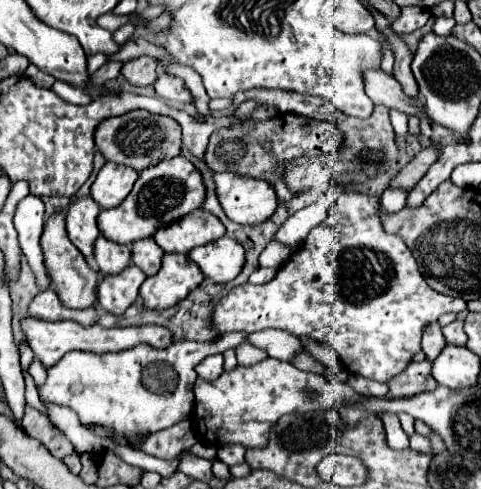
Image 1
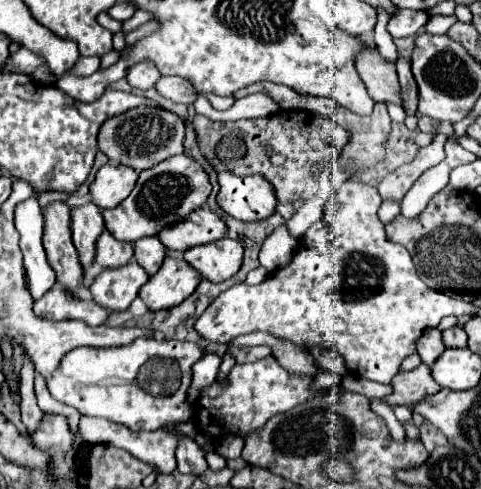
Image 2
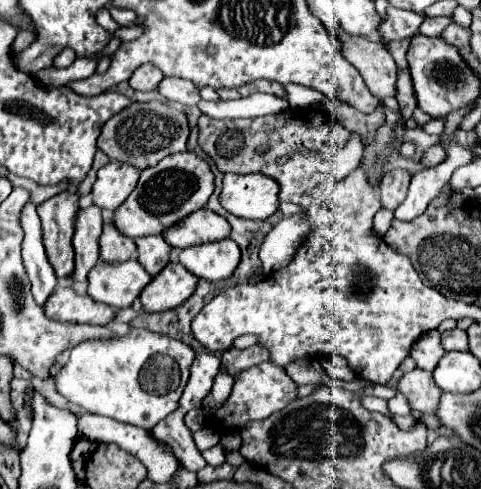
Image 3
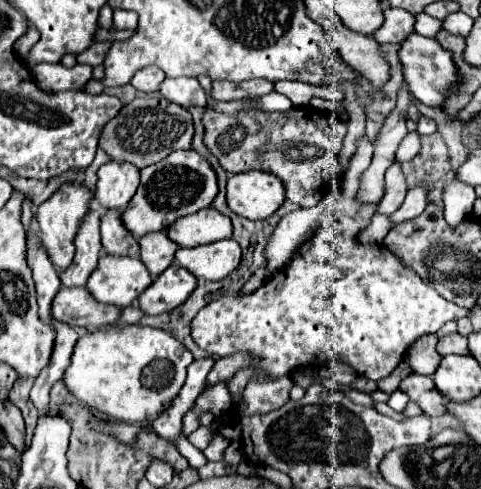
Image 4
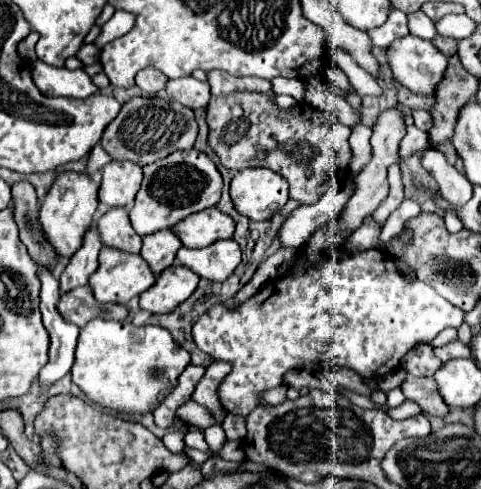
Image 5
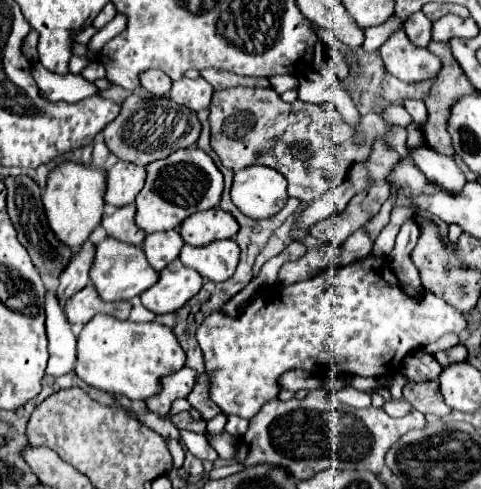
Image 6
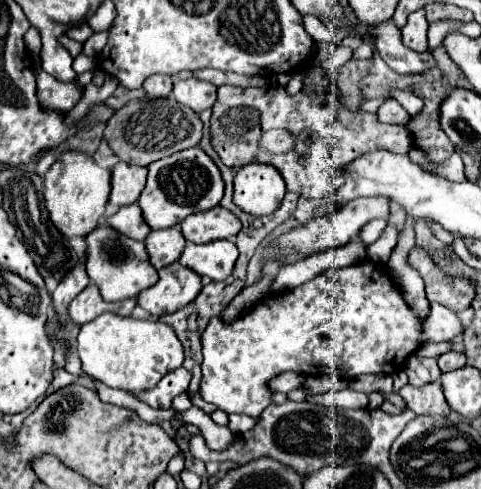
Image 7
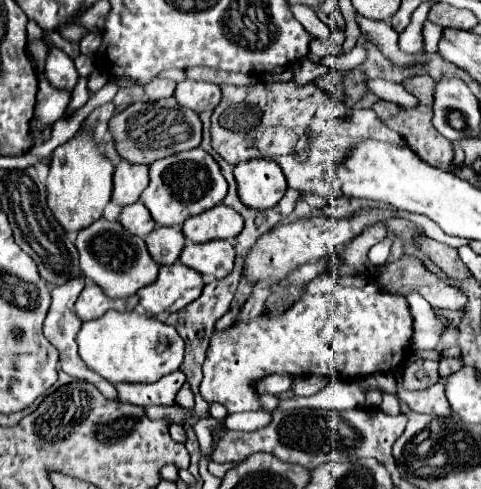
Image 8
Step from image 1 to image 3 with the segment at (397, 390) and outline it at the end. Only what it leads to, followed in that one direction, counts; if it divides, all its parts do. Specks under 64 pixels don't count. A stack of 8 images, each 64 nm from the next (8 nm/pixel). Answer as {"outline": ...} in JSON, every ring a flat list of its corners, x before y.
{"outline":[[414,368,412,372,406,372,400,380,396,390,408,398,410,408,420,410,424,414,432,414,436,410,438,398,442,390,436,386,430,372,424,372,422,368]]}

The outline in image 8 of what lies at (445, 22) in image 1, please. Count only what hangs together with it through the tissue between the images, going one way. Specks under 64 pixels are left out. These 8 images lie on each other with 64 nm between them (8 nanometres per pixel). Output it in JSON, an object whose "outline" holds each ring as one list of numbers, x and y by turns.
{"outline":[[424,2,416,8,416,12,412,14,412,20,408,24,408,28,400,34,400,48,404,52,424,52,424,36,422,36,422,28,424,28,424,20,426,14,430,10,430,4]]}

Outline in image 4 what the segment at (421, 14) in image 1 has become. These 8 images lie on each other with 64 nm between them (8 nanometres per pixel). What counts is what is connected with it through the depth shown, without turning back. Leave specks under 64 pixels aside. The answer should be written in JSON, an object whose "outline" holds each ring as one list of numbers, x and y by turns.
{"outline":[[386,8,384,10,384,24,374,32,374,38,380,44,386,42,404,42,414,32,414,14,404,12,400,8]]}

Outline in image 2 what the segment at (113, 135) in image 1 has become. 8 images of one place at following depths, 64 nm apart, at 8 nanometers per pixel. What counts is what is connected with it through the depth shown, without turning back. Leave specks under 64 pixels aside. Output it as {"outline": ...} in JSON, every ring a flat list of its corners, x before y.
{"outline":[[148,106,132,108,120,116,108,118,98,132,98,148,108,156,108,160,134,168,142,172,160,164,162,160,180,154,184,142,184,122,168,110,154,110]]}

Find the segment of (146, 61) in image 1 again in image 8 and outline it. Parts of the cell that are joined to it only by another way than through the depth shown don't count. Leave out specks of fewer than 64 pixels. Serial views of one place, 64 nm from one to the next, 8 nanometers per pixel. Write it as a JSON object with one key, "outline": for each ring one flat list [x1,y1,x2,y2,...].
{"outline":[[154,78,152,82,148,82,144,86,146,90,146,96,150,100,160,100,160,98,168,98,174,94,174,88,176,88,176,82,168,80,168,78]]}

